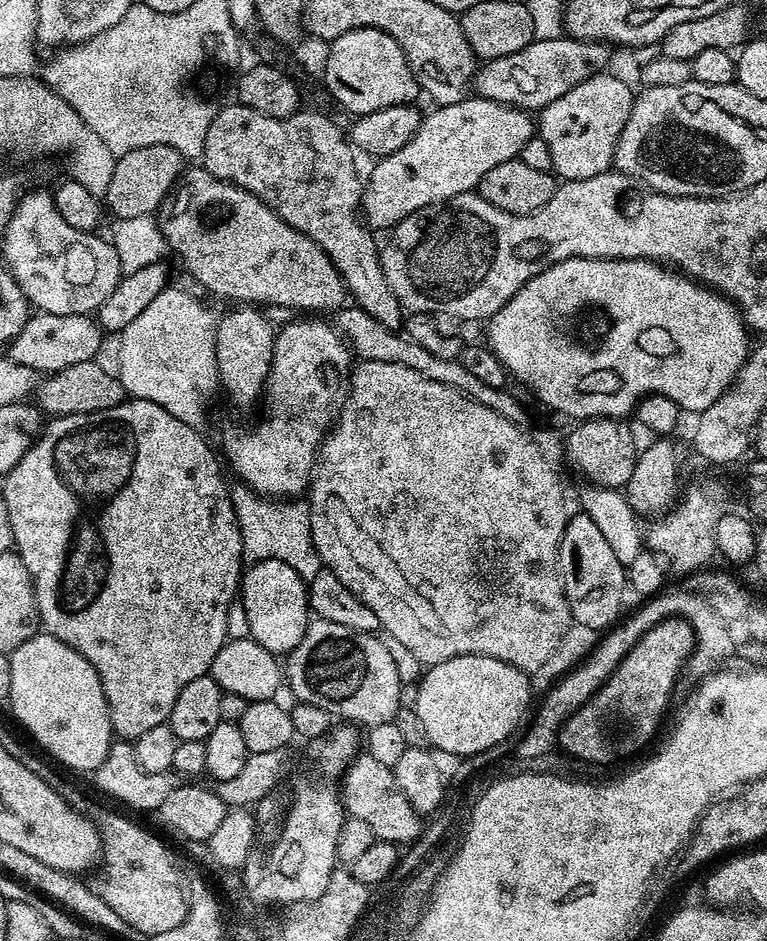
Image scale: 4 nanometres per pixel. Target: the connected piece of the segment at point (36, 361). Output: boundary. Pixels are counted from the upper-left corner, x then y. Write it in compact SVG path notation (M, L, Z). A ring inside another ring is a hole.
M40 312L29 315L26 326L7 345L7 355L22 366L30 366L37 374L51 374L78 362L96 360L100 348L102 329L91 315L50 314Z

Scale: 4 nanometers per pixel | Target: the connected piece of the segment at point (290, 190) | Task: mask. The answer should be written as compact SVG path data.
M239 102L221 107L210 122L210 130L206 130L202 166L210 174L214 174L214 178L225 180L254 194L286 223L294 226L294 230L306 234L306 238L322 246L325 254L332 259L332 265L340 271L347 295L356 299L353 300L355 307L366 310L370 318L378 318L382 326L399 329L402 324L402 305L394 290L390 290L386 274L382 274L380 248L372 237L373 229L357 216L362 208L362 172L360 176L356 169L357 153L345 129L343 132L330 117L323 116L320 112L304 111L298 110L292 116L279 117L267 116Z

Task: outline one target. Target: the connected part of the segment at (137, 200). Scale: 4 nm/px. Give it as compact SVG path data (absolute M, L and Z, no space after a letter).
M155 144L154 146L142 146L138 150L130 150L130 154L122 154L116 157L114 174L110 174L110 186L106 186L102 197L103 203L106 205L107 211L109 208L113 212L113 217L116 220L152 216L175 189L176 181L180 179L185 167L186 158L184 155L170 146Z

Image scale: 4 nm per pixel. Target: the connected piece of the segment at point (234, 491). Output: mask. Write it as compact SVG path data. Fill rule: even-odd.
M238 480L235 483L229 485L228 497L234 506L236 521L239 522L243 550L241 559L247 565L266 560L284 562L294 567L304 581L312 580L322 570L322 565L310 530L307 501L300 498L273 500L253 491L243 481Z

